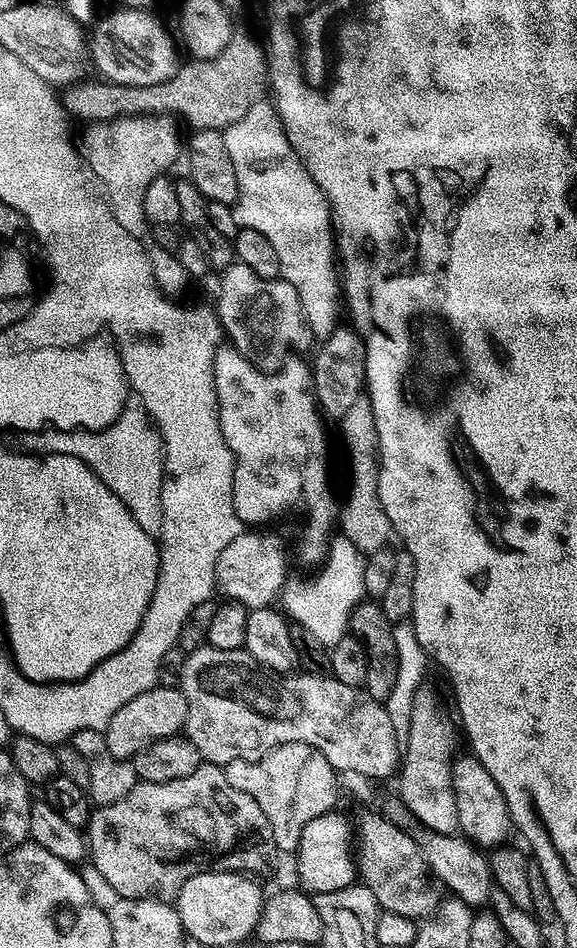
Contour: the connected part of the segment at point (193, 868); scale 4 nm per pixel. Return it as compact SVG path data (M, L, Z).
M202 762L194 774L178 778L174 782L145 784L138 782L126 798L113 804L97 807L86 829L86 848L90 862L114 886L117 897L126 900L175 901L181 886L193 872L256 872L269 871L274 860L276 844L272 841L272 822L268 815L242 790L234 790L226 782L224 769L219 764Z

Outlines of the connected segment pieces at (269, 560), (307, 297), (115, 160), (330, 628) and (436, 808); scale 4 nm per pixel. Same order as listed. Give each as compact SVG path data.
M242 530L215 562L215 593L246 605L249 611L271 607L286 580L288 568L284 542L268 531L272 530Z
M262 99L238 122L234 122L229 128L223 129L226 151L230 153L230 162L234 162L234 174L238 178L238 194L235 207L240 208L240 224L246 228L259 228L270 230L274 251L278 254L280 263L280 276L294 290L298 290L298 302L302 306L304 322L309 333L327 338L338 326L336 320L342 316L342 280L338 275L338 249L332 224L332 208L328 204L326 194L314 182L312 175L306 170L306 166L298 158L298 154L290 146L286 138L284 124L276 113L275 103Z
M143 113L139 115L127 115L127 116L118 116L117 118L113 118L112 120L104 120L104 121L93 121L87 128L89 128L84 134L84 148L82 144L82 155L84 159L88 163L88 167L95 174L97 181L101 184L101 187L104 189L106 193L106 198L112 208L112 213L114 214L114 218L117 219L118 224L122 227L122 230L126 230L129 239L140 240L141 237L150 230L150 226L145 218L145 208L144 208L144 200L145 200L145 192L146 187L149 186L150 182L154 181L154 179L165 175L176 162L179 154L181 157L182 154L182 138L180 140L178 136L178 130L176 128L177 121L170 116L166 116L163 114L151 114L151 113Z
M345 538L333 539L328 549L326 563L319 569L321 572L317 574L316 581L289 594L287 615L295 623L310 630L310 634L314 634L314 638L318 638L320 644L333 646L338 643L343 636L349 635L348 619L351 618L357 604L366 596L364 562L365 557L353 542Z
M421 686L414 694L413 708L410 710L410 728L406 747L402 752L402 763L398 769L398 798L408 807L417 825L438 834L460 832L456 795L452 789L452 766L457 755L456 732L458 736L457 725L453 717L452 720L448 717L439 694L428 686Z

